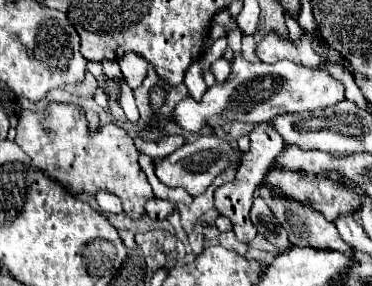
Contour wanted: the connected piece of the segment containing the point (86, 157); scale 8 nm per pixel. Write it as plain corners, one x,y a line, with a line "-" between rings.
50,104
36,114
24,112
16,130
18,146
32,158
32,166
42,170
48,178
60,182
72,192
96,194
98,190
108,190
120,196
124,210
132,218
144,214
144,204
154,194
138,164
138,148
122,128
106,124
90,136
86,116
78,106

